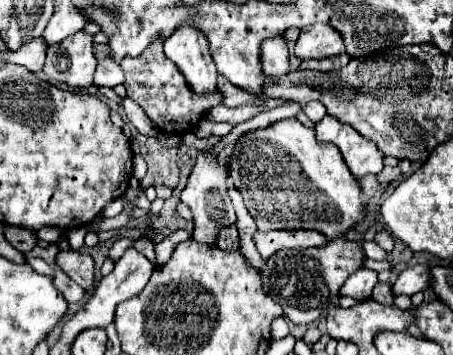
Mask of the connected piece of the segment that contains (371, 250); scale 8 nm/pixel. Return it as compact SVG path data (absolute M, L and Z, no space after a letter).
M364 241L364 253L368 259L374 259L374 261L382 261L388 257L388 253L380 245L376 245L374 241Z

